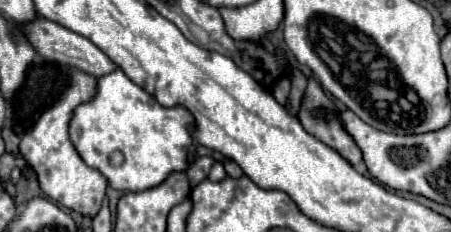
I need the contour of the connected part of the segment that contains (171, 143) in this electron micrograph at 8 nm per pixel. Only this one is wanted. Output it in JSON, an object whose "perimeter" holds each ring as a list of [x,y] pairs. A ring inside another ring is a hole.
{"perimeter":[[[116,69],[110,75],[100,77],[96,97],[90,103],[82,103],[74,111],[74,117],[70,123],[70,139],[72,139],[74,147],[78,149],[80,157],[84,159],[84,163],[98,169],[114,189],[144,191],[144,189],[152,189],[152,187],[160,185],[162,181],[166,181],[168,173],[188,169],[190,159],[196,155],[196,141],[190,133],[192,127],[194,127],[194,117],[188,113],[188,109],[184,109],[180,105],[162,107],[150,93],[146,93],[142,87],[132,83],[122,69]],[[116,149],[120,149],[126,157],[124,165],[120,165],[120,167],[112,167],[108,161],[110,153]]]}

